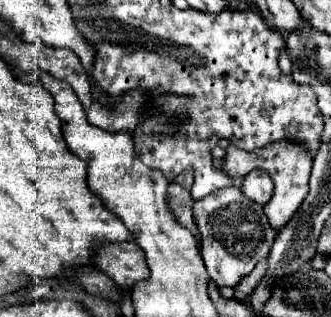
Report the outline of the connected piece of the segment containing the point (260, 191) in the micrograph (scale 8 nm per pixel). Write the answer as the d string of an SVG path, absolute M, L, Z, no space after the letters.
M251 170L245 178L243 178L243 184L241 184L241 192L257 202L257 204L265 204L269 200L269 196L273 194L273 182L269 178L269 174L265 170Z

